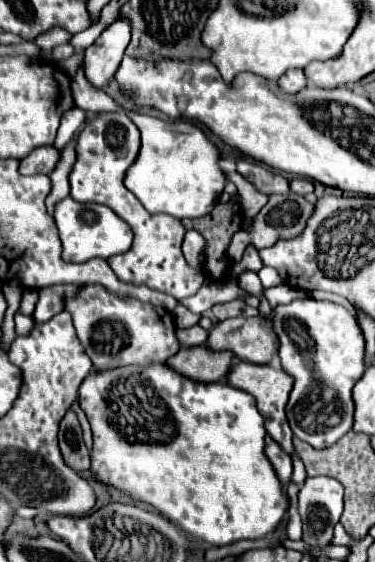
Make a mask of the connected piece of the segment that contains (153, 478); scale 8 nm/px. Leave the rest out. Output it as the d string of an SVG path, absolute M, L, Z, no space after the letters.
M153 362L147 366L119 366L111 370L95 370L91 372L79 386L79 406L85 412L91 430L93 430L93 452L91 452L91 468L99 482L111 484L123 492L127 492L133 500L141 500L143 504L153 506L157 512L169 516L169 520L177 522L183 532L211 544L211 546L227 546L239 540L259 540L269 534L273 534L287 516L289 498L285 494L285 488L281 486L273 466L269 464L269 458L265 456L265 428L263 428L263 416L259 414L255 406L255 398L251 394L233 388L227 382L197 382L191 378L185 378L183 374L175 372L165 362Z

